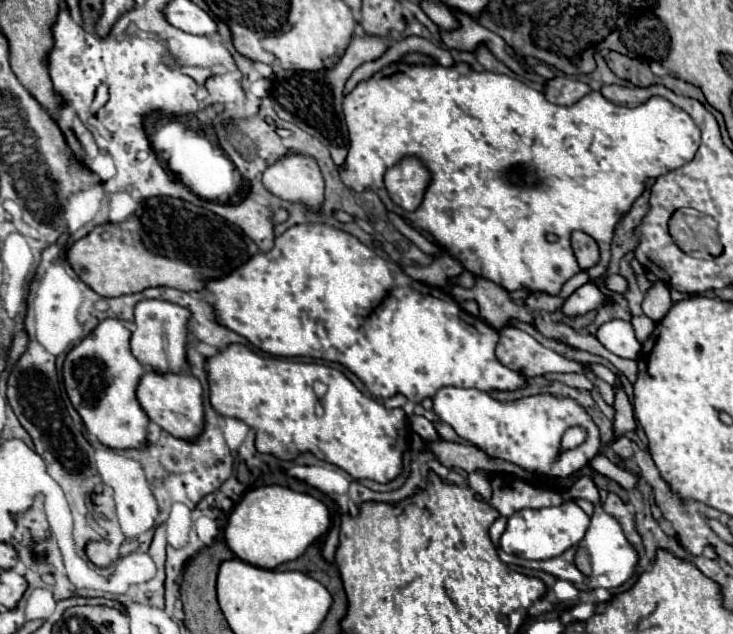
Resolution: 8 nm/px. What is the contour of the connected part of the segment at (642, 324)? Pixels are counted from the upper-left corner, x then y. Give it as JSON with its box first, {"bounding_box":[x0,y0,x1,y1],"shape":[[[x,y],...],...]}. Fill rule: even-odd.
{"bounding_box":[630,315,656,341],"shape":[[[646,315],[632,317],[630,323],[632,323],[634,331],[636,331],[636,339],[638,339],[638,341],[646,341],[646,337],[654,331],[654,325],[656,325],[656,323]]]}

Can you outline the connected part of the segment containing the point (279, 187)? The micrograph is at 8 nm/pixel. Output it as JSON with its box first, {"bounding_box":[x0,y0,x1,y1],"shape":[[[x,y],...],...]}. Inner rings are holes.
{"bounding_box":[262,155,324,213],"shape":[[[284,155],[264,171],[262,183],[272,195],[284,201],[304,203],[312,213],[318,213],[324,201],[324,179],[320,167],[308,155]]]}

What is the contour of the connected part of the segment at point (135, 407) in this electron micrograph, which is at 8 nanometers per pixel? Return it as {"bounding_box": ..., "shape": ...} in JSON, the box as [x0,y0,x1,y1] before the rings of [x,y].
{"bounding_box":[62,319,148,449],"shape":[[[120,319],[100,321],[92,333],[72,347],[62,371],[66,393],[88,433],[112,449],[146,445],[148,417],[136,399],[136,385],[144,375],[144,367],[130,353],[130,335],[130,329]]]}

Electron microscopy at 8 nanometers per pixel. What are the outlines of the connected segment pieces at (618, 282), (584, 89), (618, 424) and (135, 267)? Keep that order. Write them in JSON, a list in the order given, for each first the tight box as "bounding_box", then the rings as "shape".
[{"bounding_box":[603,274,628,293],"shape":[[[619,274],[606,277],[603,283],[605,288],[612,292],[624,293],[628,289],[627,280]]]},{"bounding_box":[546,77,592,105],"shape":[[[556,77],[546,83],[546,99],[556,105],[574,105],[590,91],[592,89],[586,83],[568,77]]]},{"bounding_box":[614,387,636,437],"shape":[[[622,387],[616,389],[616,419],[614,419],[614,433],[616,437],[622,437],[626,431],[636,431],[636,421],[634,421],[634,413],[632,413],[632,403],[628,401],[628,397],[624,395]]]},{"bounding_box":[66,197,258,297],"shape":[[[150,197],[140,203],[138,211],[122,223],[106,223],[94,227],[86,237],[78,239],[70,249],[66,261],[76,271],[76,275],[102,297],[120,297],[126,293],[138,293],[148,287],[174,287],[180,291],[200,291],[210,279],[224,277],[244,265],[258,245],[250,241],[246,233],[234,223],[218,217],[216,213],[196,207],[182,199],[172,197]]]}]

